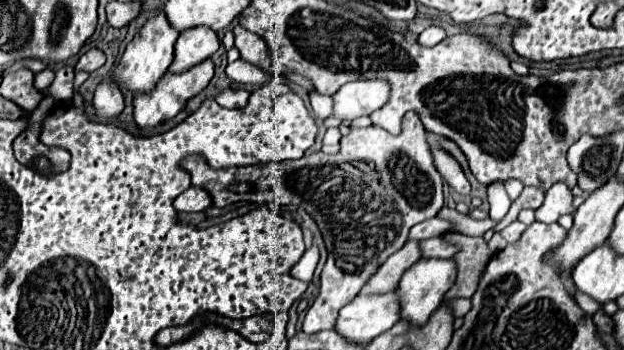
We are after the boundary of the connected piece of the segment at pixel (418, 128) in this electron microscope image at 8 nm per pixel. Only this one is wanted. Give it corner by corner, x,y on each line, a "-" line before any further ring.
407,112
403,116
403,130
399,136
393,136
379,126
369,126
361,130
351,130
347,136
343,136
341,142
343,146
347,146
347,160
343,152
333,154
333,156
315,152
315,154
307,154
297,160
285,160
285,162
273,162
273,164
231,166
231,168
215,170
207,164
205,158
201,158
201,168
193,166
189,170
191,184
211,192
215,200
221,200
221,196
227,192
227,186
231,182
251,182
255,186
263,186
265,182
265,186
271,188
275,196
281,196
281,204
303,206
305,212
309,212
315,218
323,234
329,258
321,272
319,296
315,298
313,306
307,310
307,316
303,322
305,334
315,334
315,332
333,328
339,310
361,292
367,280
377,272
377,268
391,254
403,248
411,226
437,216
437,212
443,206
443,178
433,164
433,154
427,144
427,134
417,114

